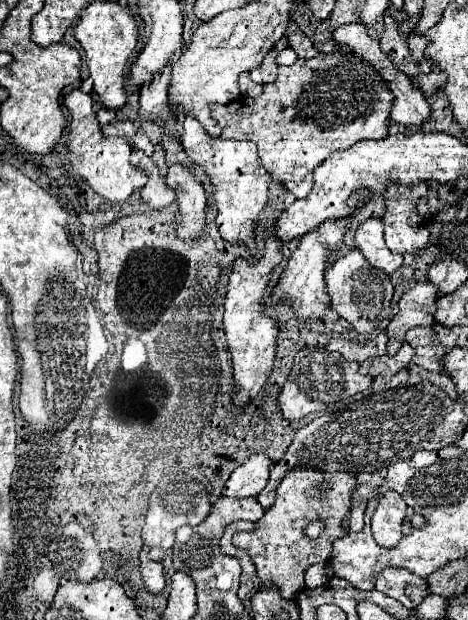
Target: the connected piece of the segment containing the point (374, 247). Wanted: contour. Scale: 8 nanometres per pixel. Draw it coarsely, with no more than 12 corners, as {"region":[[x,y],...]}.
{"region":[[384,222],[358,226],[356,246],[374,268],[398,270],[398,254],[384,244]]}

